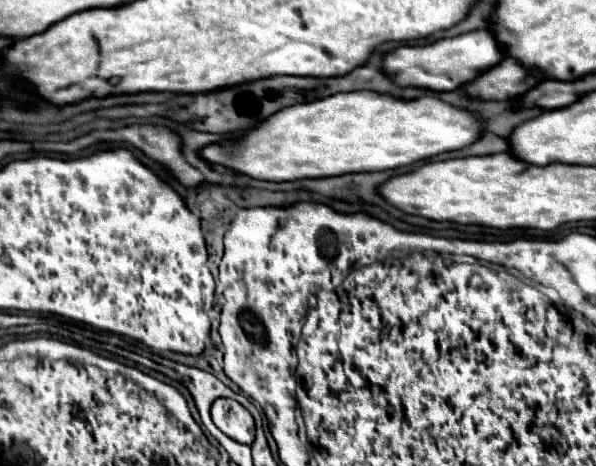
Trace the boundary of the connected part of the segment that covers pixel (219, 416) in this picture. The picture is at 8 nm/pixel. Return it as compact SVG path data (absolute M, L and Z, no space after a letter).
M217 399L211 407L213 423L231 439L251 445L255 439L255 423L251 413L235 399Z

